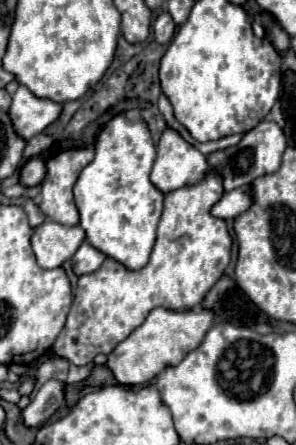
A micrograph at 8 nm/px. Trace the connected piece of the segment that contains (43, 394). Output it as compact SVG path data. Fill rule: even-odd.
M50 380L46 382L38 394L34 396L34 400L22 410L22 422L28 428L38 428L42 426L64 402L64 384L58 380Z

